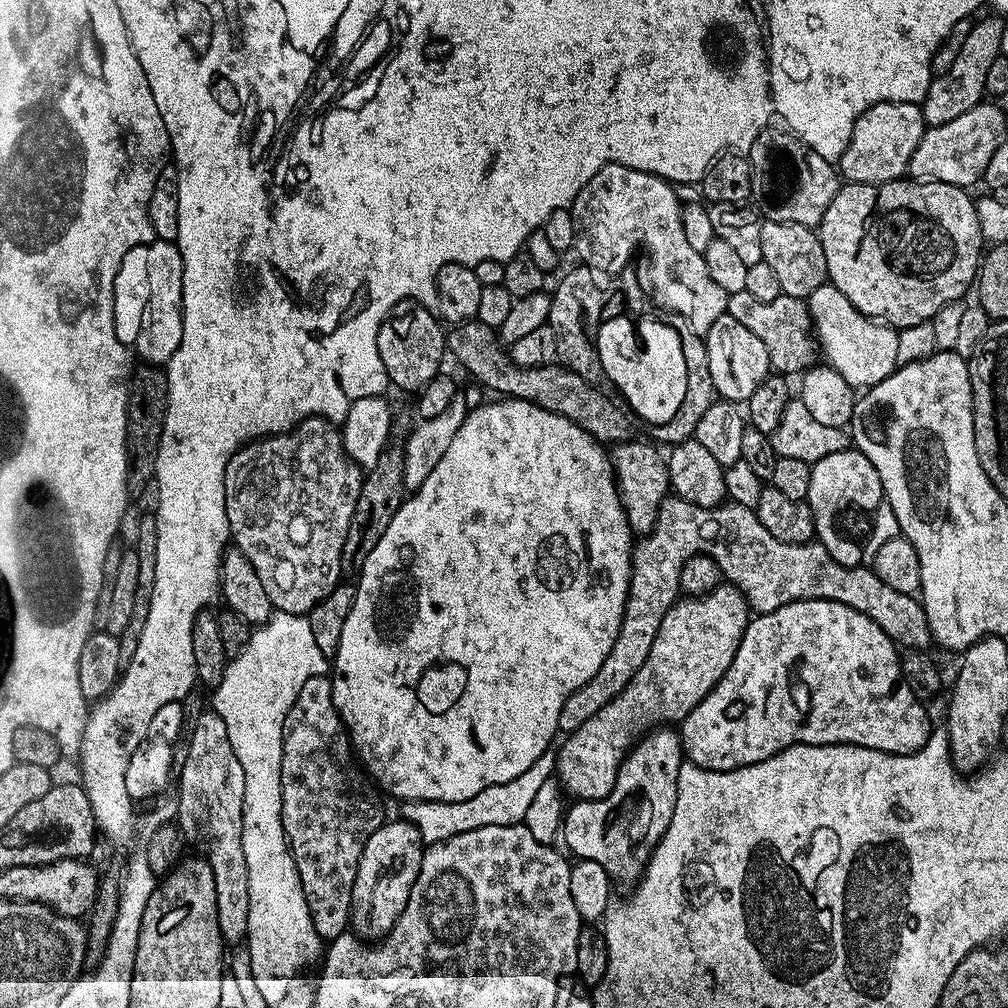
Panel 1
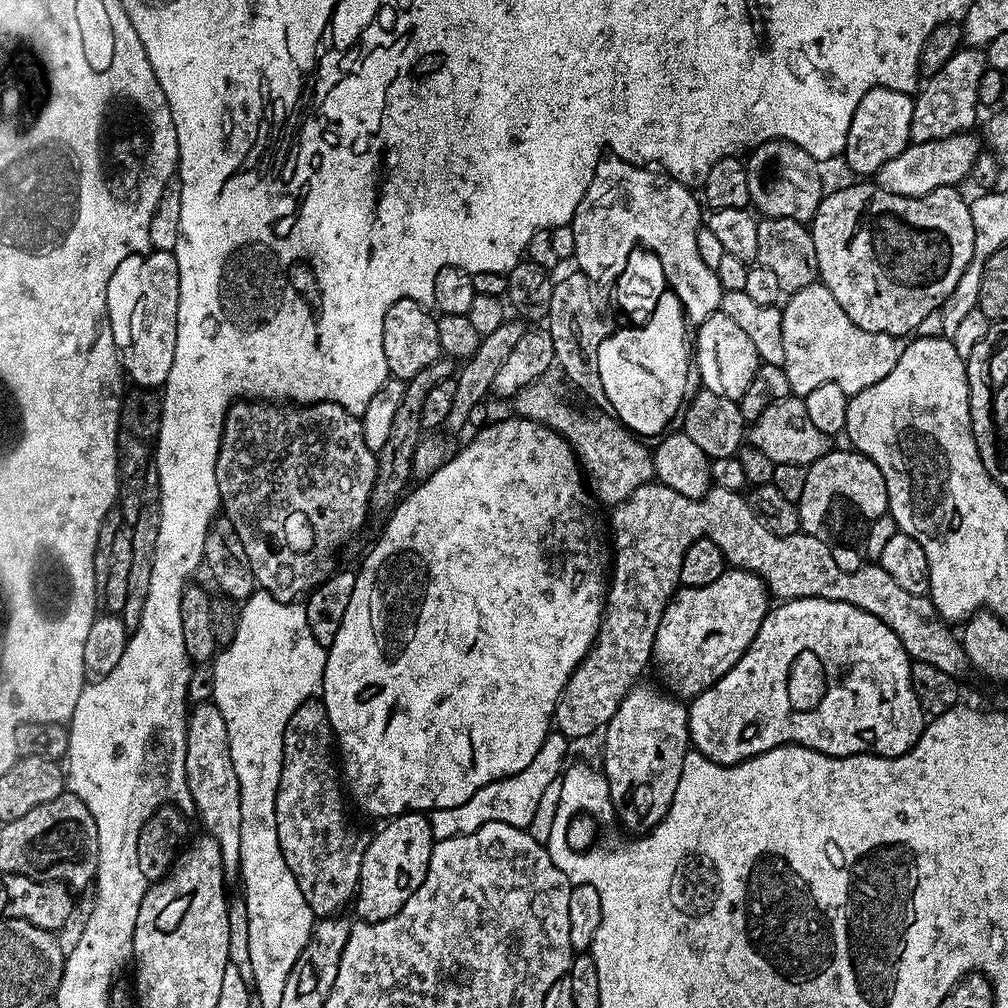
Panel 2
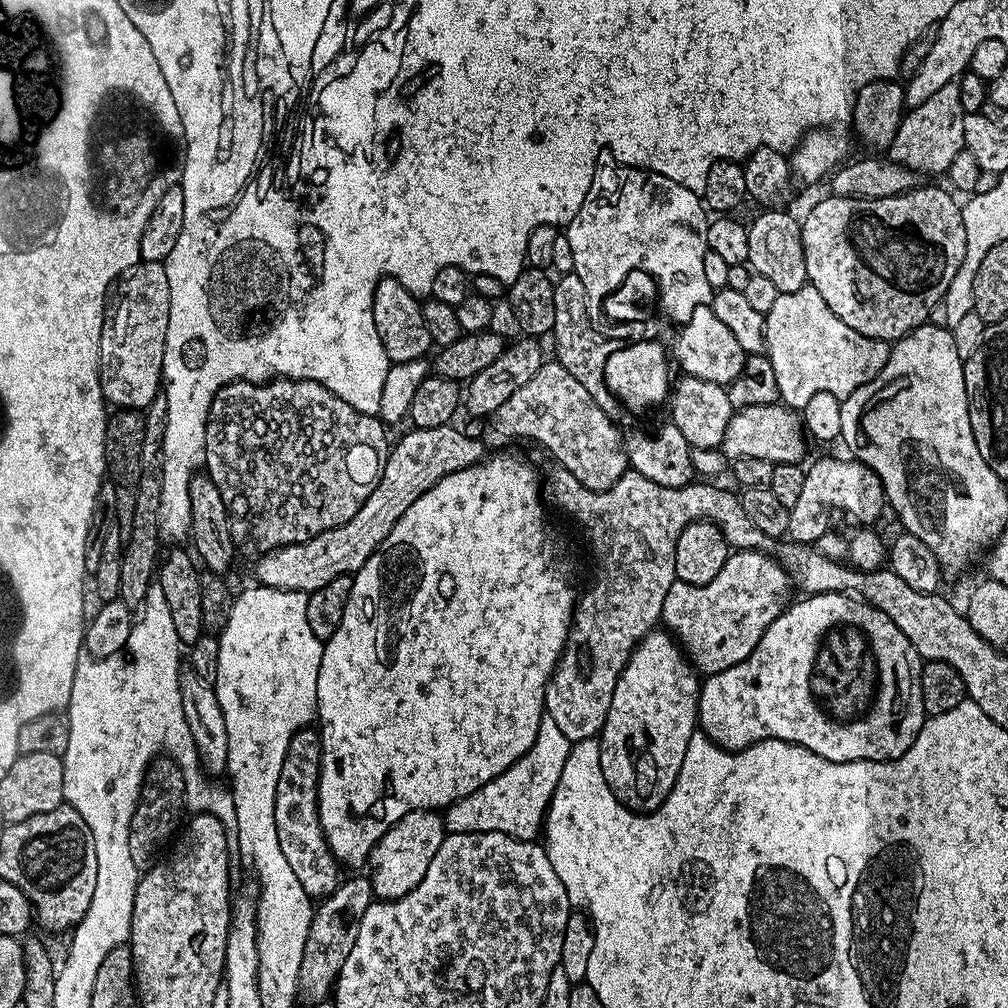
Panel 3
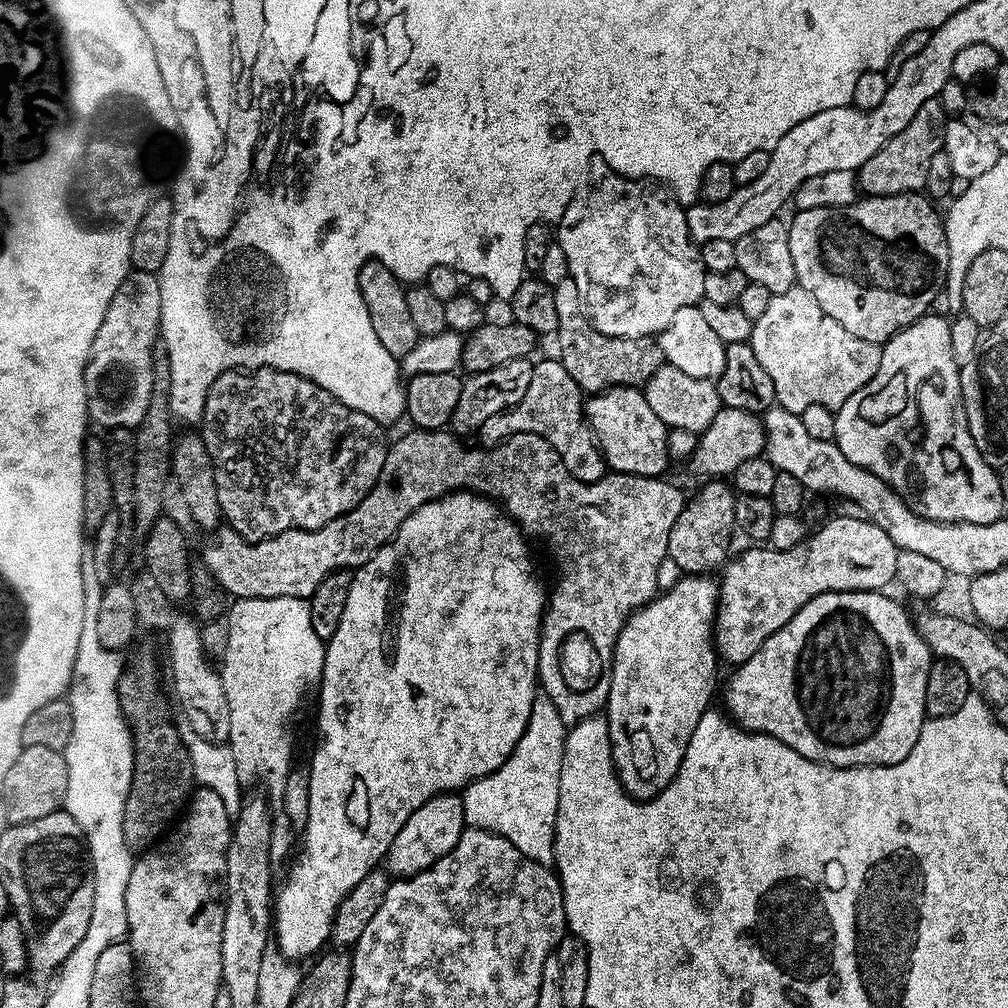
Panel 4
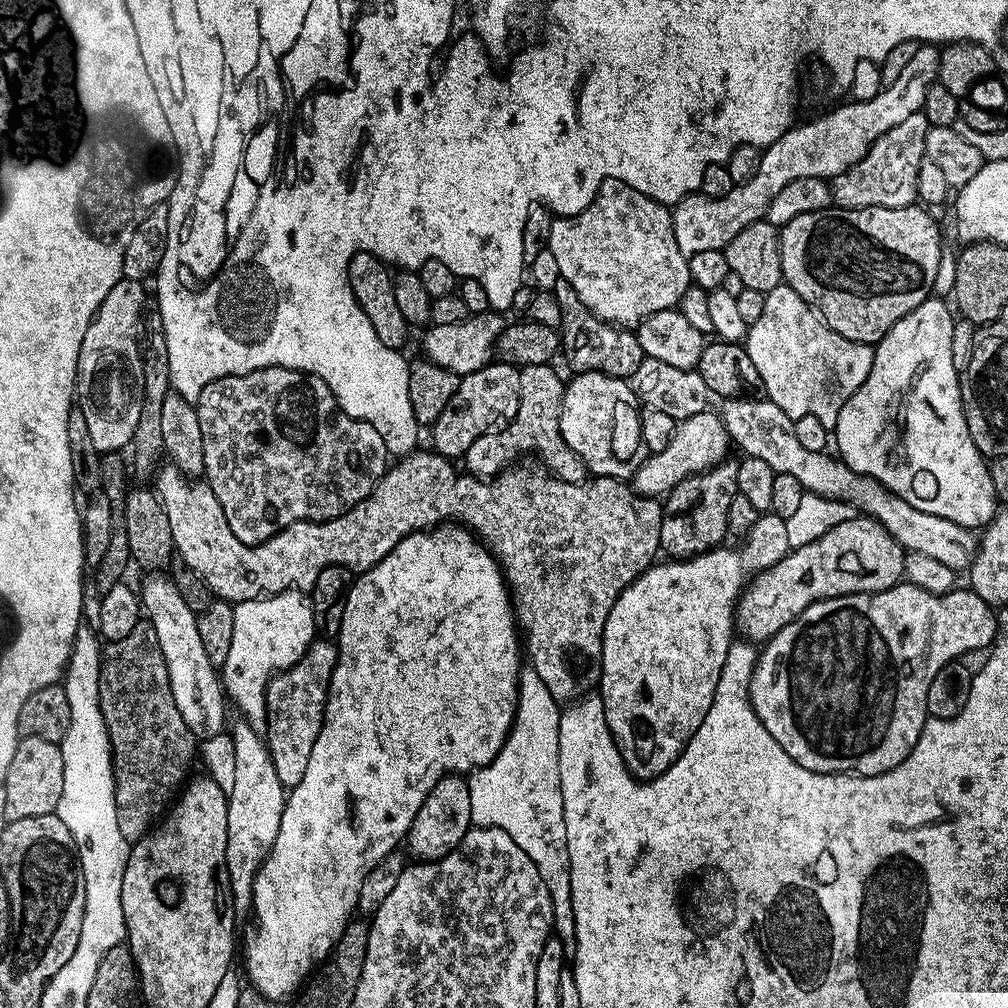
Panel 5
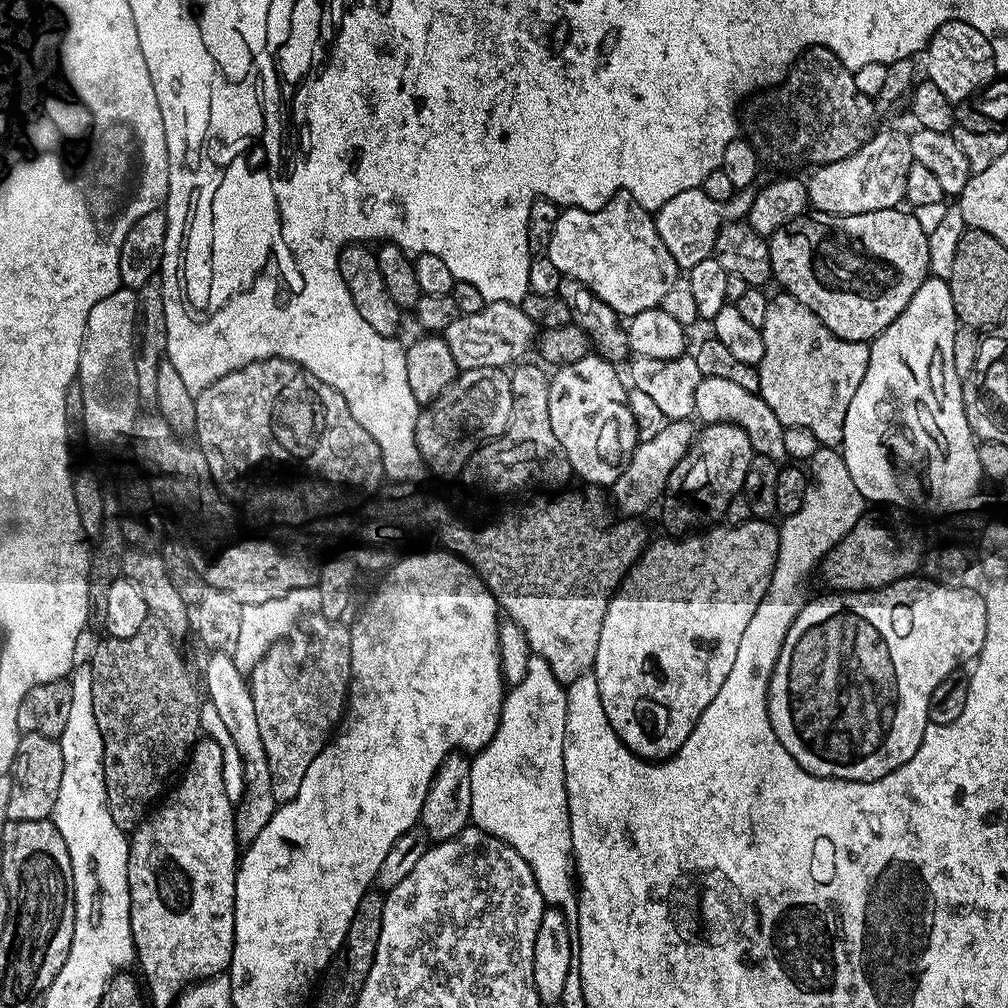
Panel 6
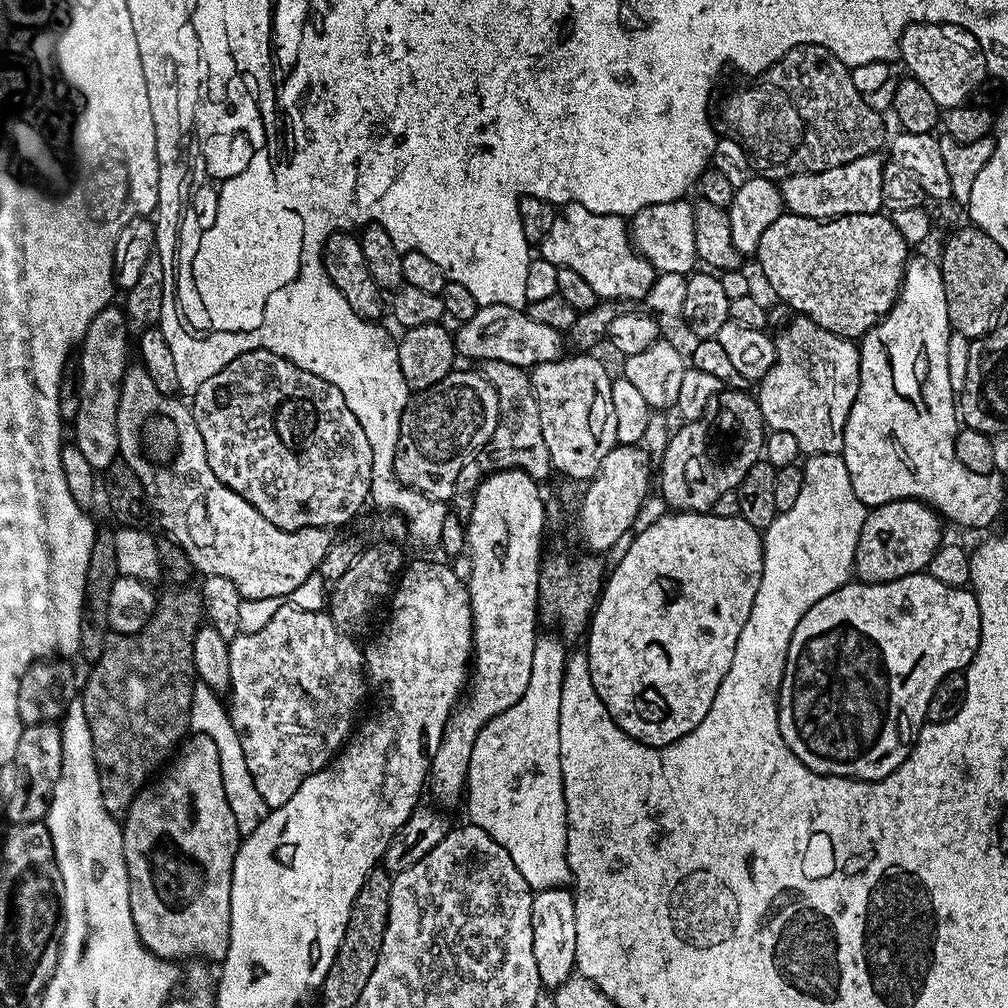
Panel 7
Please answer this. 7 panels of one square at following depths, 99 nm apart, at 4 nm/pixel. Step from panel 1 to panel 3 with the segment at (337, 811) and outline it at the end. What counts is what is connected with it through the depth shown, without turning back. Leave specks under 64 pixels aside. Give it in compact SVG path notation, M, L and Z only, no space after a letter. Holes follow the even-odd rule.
M309 726L300 729L290 738L290 746L286 750L286 758L282 762L282 774L278 774L278 790L274 798L274 826L278 830L278 846L282 846L282 854L290 867L294 869L294 875L298 877L298 883L306 894L313 898L323 898L340 885L342 879L341 865L336 855L330 850L328 839L324 837L322 822L320 821L320 807L318 806L318 794L320 782L320 742L315 727Z

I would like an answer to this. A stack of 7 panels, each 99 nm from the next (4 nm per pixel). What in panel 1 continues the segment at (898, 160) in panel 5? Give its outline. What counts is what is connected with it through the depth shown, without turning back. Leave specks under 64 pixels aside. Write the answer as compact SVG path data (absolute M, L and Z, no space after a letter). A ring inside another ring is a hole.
M991 15L985 20L977 19L973 23L970 34L967 35L966 42L963 43L962 50L958 53L954 64L950 66L949 72L933 79L922 105L925 125L935 126L954 122L954 118L966 114L966 110L970 110L985 99L986 73L989 72L994 58L1001 56L1002 30L1006 27L1005 21L999 15Z

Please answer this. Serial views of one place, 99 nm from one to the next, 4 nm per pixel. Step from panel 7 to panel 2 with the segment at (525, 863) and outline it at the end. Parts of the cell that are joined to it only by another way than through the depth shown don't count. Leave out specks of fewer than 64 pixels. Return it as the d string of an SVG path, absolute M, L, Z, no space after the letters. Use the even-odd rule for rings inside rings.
M555 730L549 731L548 737L542 742L542 750L534 754L534 762L530 762L526 770L482 786L482 790L478 790L474 798L462 802L462 806L436 808L428 816L433 841L474 834L490 822L506 822L515 828L527 829L528 823L539 814L540 803L543 802L548 787L551 784L553 787L559 781L569 759L568 747L570 747L568 737Z

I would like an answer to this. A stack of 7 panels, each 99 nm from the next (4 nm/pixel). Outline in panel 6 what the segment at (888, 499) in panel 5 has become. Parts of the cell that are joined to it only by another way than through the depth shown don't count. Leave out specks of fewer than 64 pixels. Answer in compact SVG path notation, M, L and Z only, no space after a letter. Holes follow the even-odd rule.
M706 376L698 382L698 390L694 390L694 416L697 421L700 419L701 425L736 424L746 432L746 438L750 440L755 455L777 462L785 459L782 446L784 434L774 410L770 410L770 406L766 406L764 399L757 393L742 390L742 386L729 382L726 378Z

